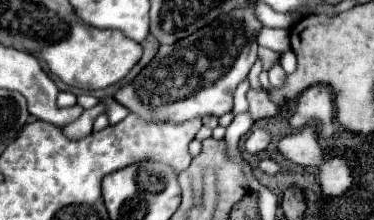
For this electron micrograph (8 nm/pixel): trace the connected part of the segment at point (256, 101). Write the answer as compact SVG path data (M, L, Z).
M250 89L246 98L249 105L249 113L253 119L263 119L263 117L271 117L275 115L279 109L277 105L269 99L269 93L265 89Z

